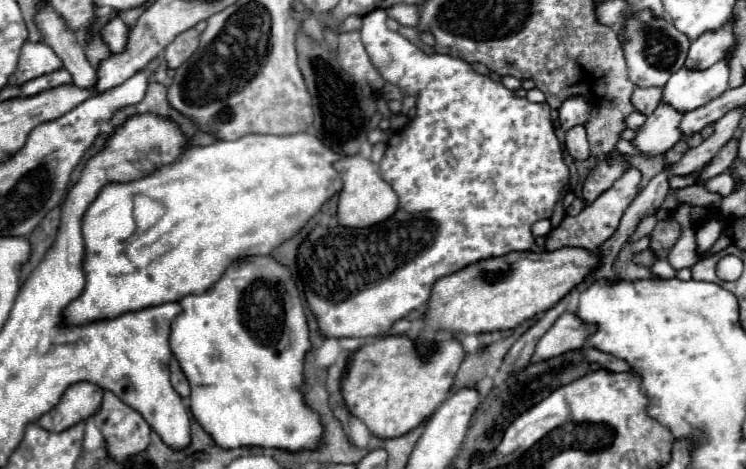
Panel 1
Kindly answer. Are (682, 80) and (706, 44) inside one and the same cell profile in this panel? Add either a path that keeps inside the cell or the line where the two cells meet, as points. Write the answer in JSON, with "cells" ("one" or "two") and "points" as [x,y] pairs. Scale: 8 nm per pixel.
{"cells":"two","points":[[685,66],[688,70],[705,70],[709,67],[712,67],[715,63],[717,63],[717,61],[719,61],[719,59],[727,57]]}

